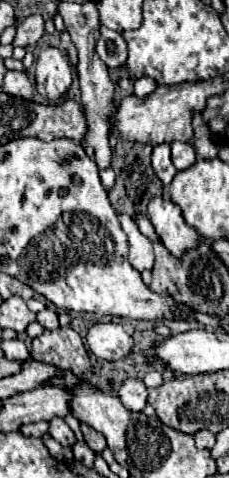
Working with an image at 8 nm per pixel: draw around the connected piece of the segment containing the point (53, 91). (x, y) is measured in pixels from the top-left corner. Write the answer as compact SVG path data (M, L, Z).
M57 47L43 49L35 63L35 83L37 91L45 99L59 99L71 85L71 67L67 53Z

